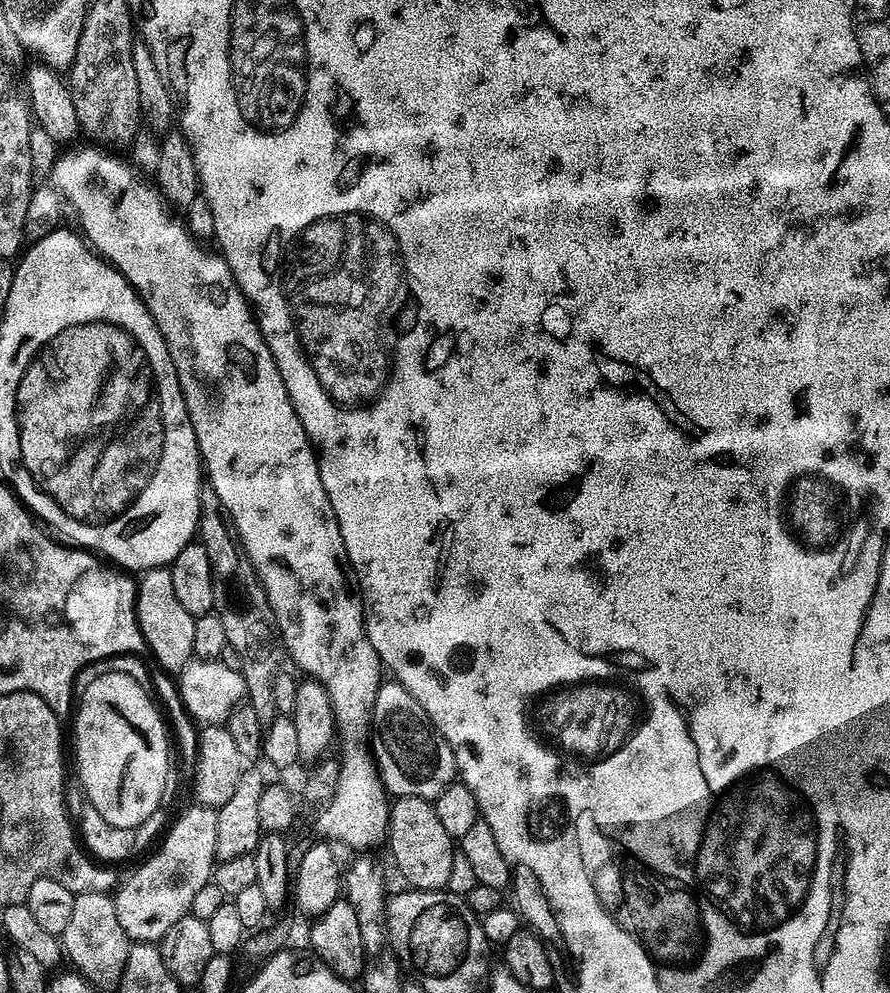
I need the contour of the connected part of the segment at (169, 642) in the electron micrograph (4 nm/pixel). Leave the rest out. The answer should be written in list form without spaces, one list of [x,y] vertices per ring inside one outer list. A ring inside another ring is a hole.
[[[171,567],[150,568],[139,577],[136,586],[136,617],[144,635],[147,651],[157,660],[159,667],[169,674],[178,674],[193,659],[194,617],[178,602],[171,580]]]

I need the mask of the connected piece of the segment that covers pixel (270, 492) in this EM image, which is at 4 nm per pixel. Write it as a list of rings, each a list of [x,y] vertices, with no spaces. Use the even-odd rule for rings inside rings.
[[[87,146],[81,152],[72,152],[69,156],[64,156],[52,168],[52,184],[60,188],[60,192],[72,203],[72,208],[76,211],[76,216],[80,219],[79,227],[86,237],[87,243],[99,255],[103,256],[113,268],[118,269],[125,278],[131,282],[132,287],[140,294],[140,299],[150,310],[154,322],[160,327],[162,338],[168,344],[170,358],[176,367],[180,389],[184,391],[184,401],[186,410],[190,414],[190,422],[194,426],[194,434],[200,445],[200,458],[206,465],[206,480],[210,487],[216,491],[218,498],[226,506],[230,513],[232,524],[238,530],[238,537],[245,555],[252,563],[261,586],[265,588],[266,598],[269,599],[273,608],[274,618],[280,628],[280,636],[284,642],[284,651],[287,659],[297,664],[304,671],[305,677],[316,680],[326,690],[330,700],[330,706],[336,719],[336,730],[339,739],[344,739],[344,745],[340,748],[340,777],[336,783],[336,788],[330,794],[328,805],[324,808],[324,813],[320,816],[321,837],[335,842],[337,845],[345,844],[348,848],[376,848],[385,843],[388,834],[388,814],[390,811],[390,796],[385,792],[384,784],[380,780],[380,772],[376,769],[376,761],[370,751],[370,729],[372,728],[372,707],[374,700],[382,683],[382,665],[374,646],[370,646],[368,630],[364,627],[364,602],[360,595],[360,589],[354,579],[352,563],[348,561],[346,546],[342,542],[342,534],[338,530],[338,522],[334,518],[334,510],[330,506],[330,498],[322,486],[322,474],[320,473],[320,462],[312,441],[308,439],[306,430],[286,394],[286,382],[282,382],[282,374],[278,374],[278,366],[270,354],[270,350],[264,341],[264,335],[260,333],[260,325],[256,323],[253,309],[250,307],[248,299],[240,293],[240,287],[236,285],[236,279],[232,277],[230,266],[224,260],[223,255],[215,251],[207,252],[205,245],[193,238],[183,223],[180,224],[171,216],[169,205],[162,199],[159,191],[151,183],[147,184],[138,175],[137,169],[131,163],[119,160],[119,155],[108,150],[101,150],[96,146]]]

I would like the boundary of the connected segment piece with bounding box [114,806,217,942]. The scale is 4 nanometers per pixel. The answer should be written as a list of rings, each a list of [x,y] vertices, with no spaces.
[[[191,807],[176,821],[171,821],[170,827],[159,841],[160,852],[154,853],[125,884],[123,881],[115,889],[118,922],[132,942],[163,940],[174,922],[191,913],[198,890],[202,890],[202,886],[209,884],[212,879],[212,870],[217,863],[214,850],[216,809]]]

